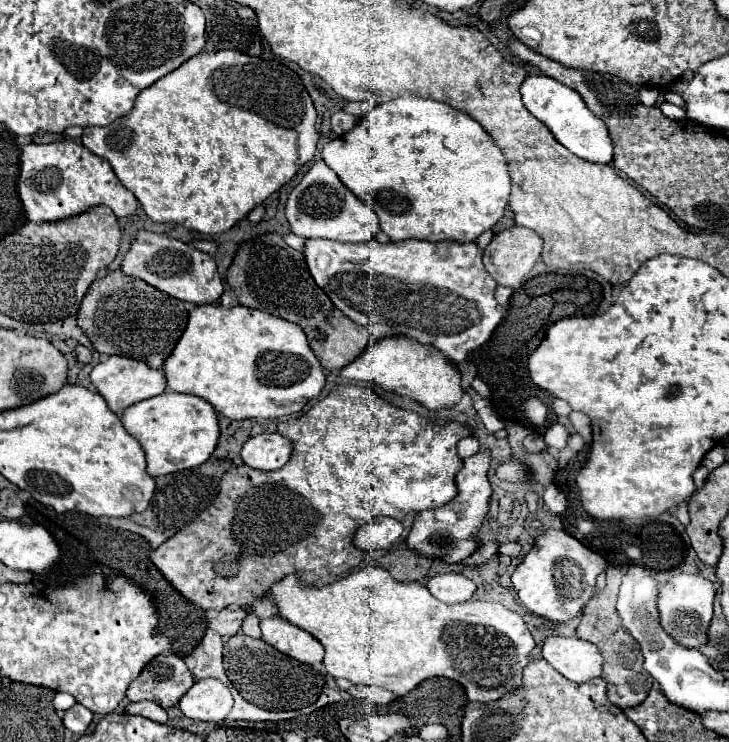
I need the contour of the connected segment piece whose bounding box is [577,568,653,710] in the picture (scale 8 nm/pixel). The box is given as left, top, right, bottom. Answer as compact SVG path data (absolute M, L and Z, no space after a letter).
M607 568L607 572L605 572L607 574L607 584L587 604L587 610L581 616L581 622L577 626L577 638L593 642L599 648L599 652L603 656L601 678L609 684L609 690L607 690L609 700L615 706L619 706L621 710L625 710L625 708L641 704L647 698L647 694L649 694L649 690L653 686L653 678L641 666L643 664L643 656L639 652L637 642L633 640L633 636L629 636L629 632L621 626L621 620L617 618L615 598L617 598L617 590L621 586L621 574L623 574L619 570L621 568Z

